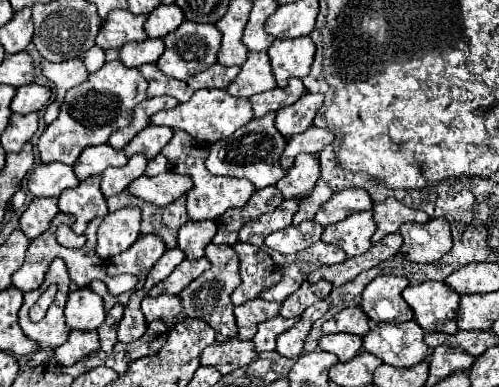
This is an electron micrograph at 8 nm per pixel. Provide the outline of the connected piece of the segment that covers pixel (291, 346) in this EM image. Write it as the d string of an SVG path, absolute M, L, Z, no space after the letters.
M322 299L322 301L314 303L312 307L308 307L308 309L300 315L298 323L296 323L292 329L288 329L286 333L280 333L280 335L278 335L278 339L276 339L276 343L278 343L278 345L276 345L276 351L278 351L280 355L284 355L284 357L298 357L300 351L302 351L304 339L306 339L306 335L310 333L312 323L314 323L316 319L320 319L326 311L328 311L328 299Z

